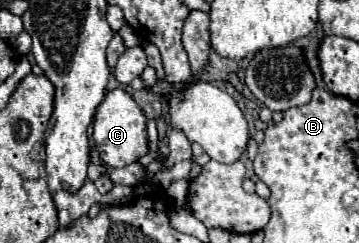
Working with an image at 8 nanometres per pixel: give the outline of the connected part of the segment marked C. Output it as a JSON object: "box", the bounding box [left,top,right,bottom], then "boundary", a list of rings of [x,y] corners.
{"box":[94,90,148,168],"boundary":[[[110,90],[106,98],[100,102],[96,116],[94,116],[94,144],[100,150],[100,156],[104,164],[112,168],[128,166],[136,160],[140,160],[144,154],[148,154],[148,132],[146,132],[146,116],[142,108],[134,102],[134,98],[122,90]]]}

